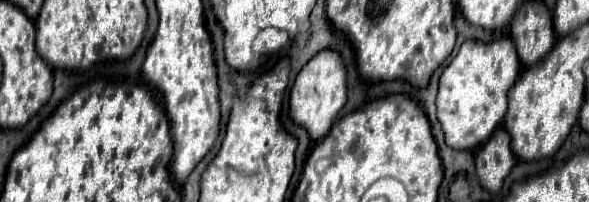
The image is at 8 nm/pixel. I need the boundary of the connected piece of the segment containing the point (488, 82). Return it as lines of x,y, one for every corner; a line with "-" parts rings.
511,38
493,42
465,40
449,66
439,78
437,118
445,134
447,146
455,150
475,150
503,124
507,112
507,92
519,76
519,56

